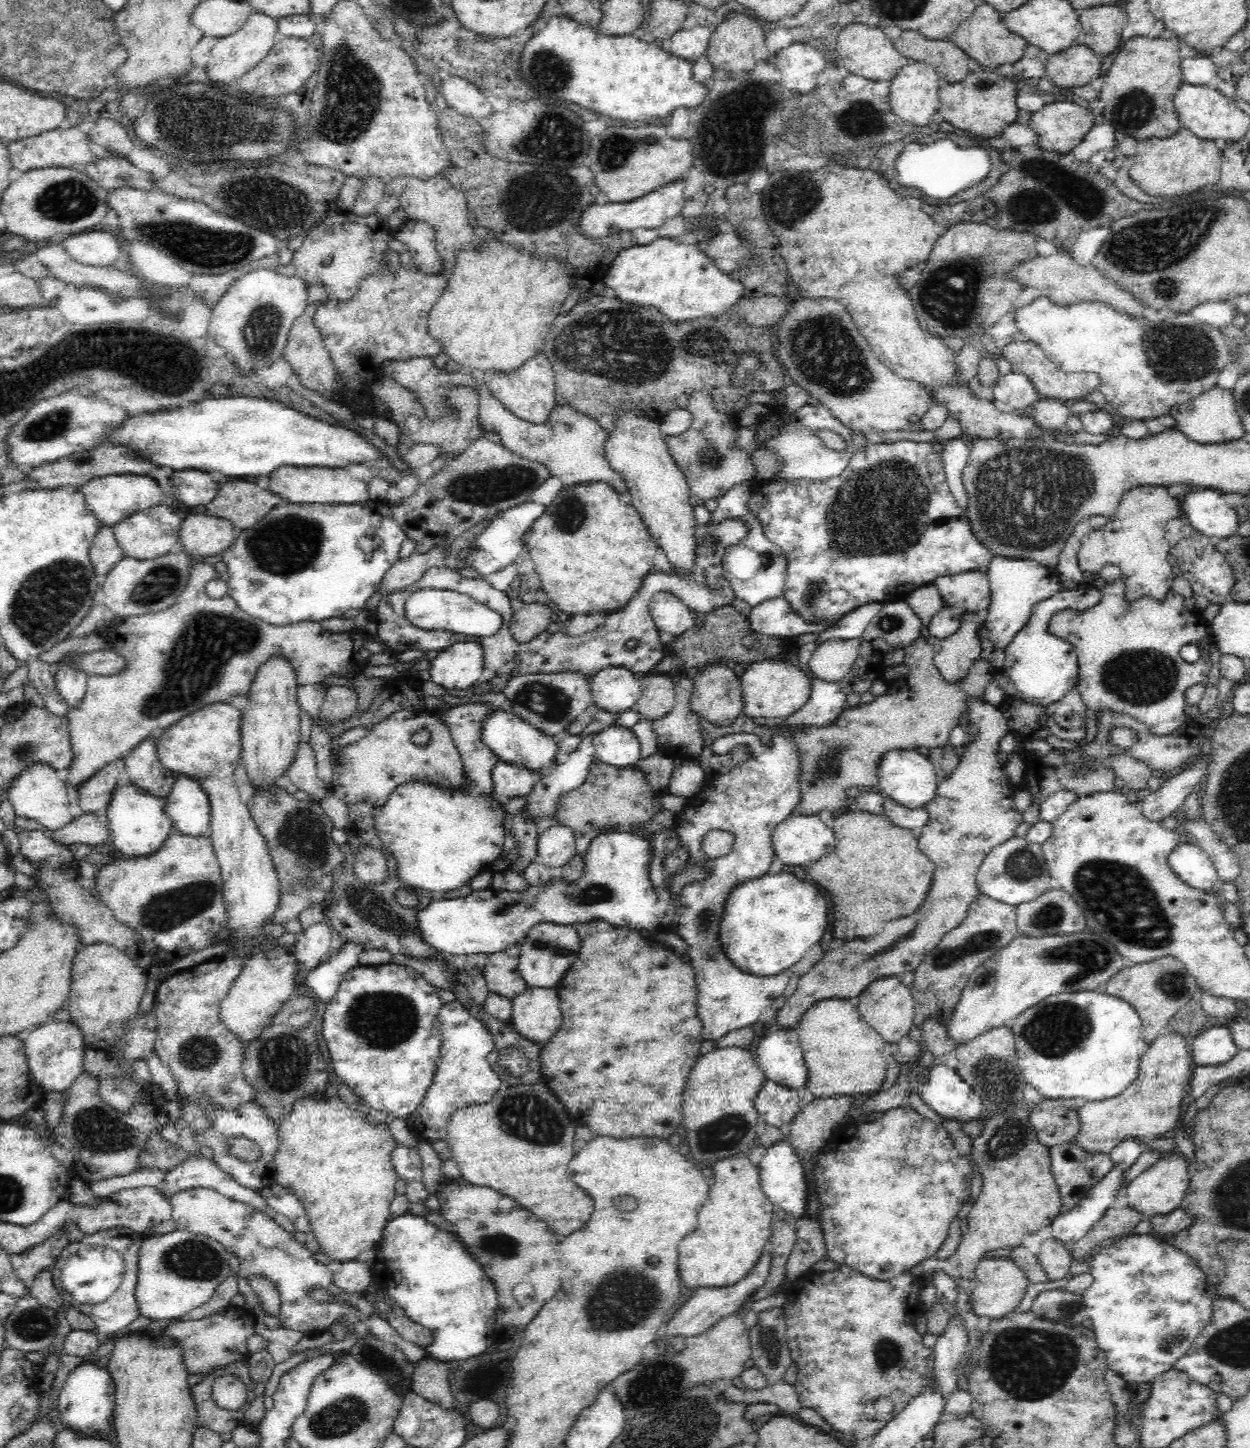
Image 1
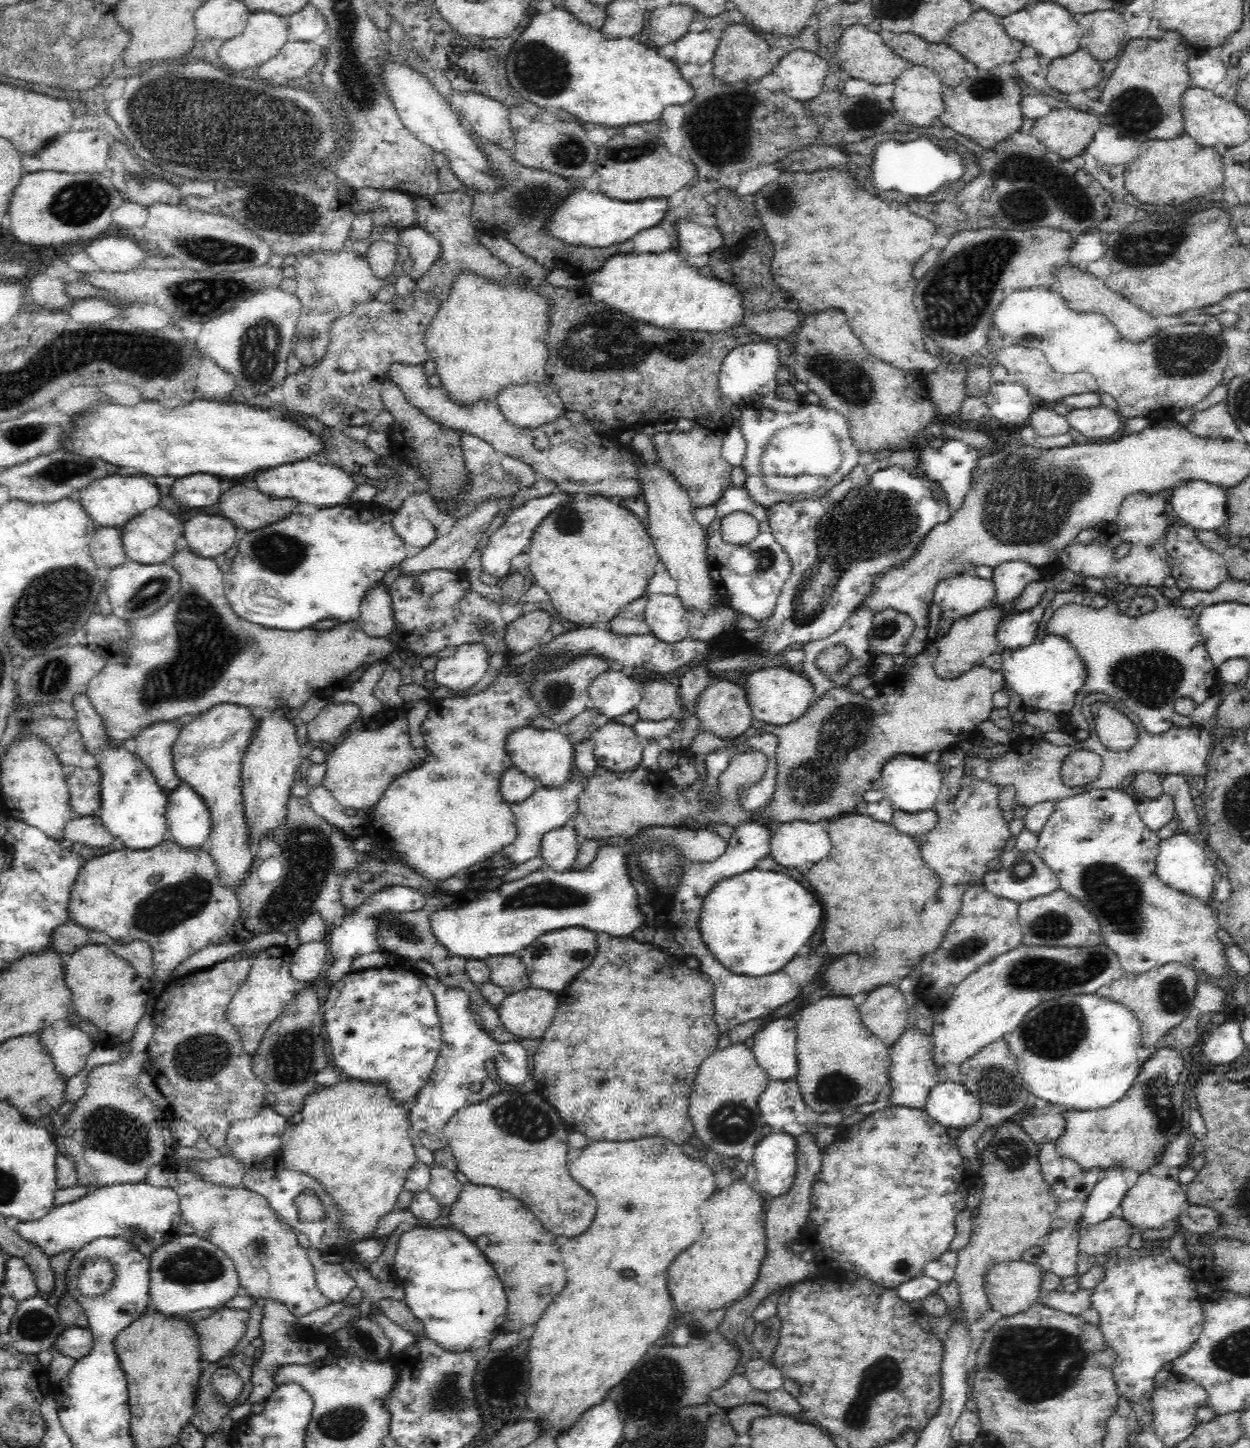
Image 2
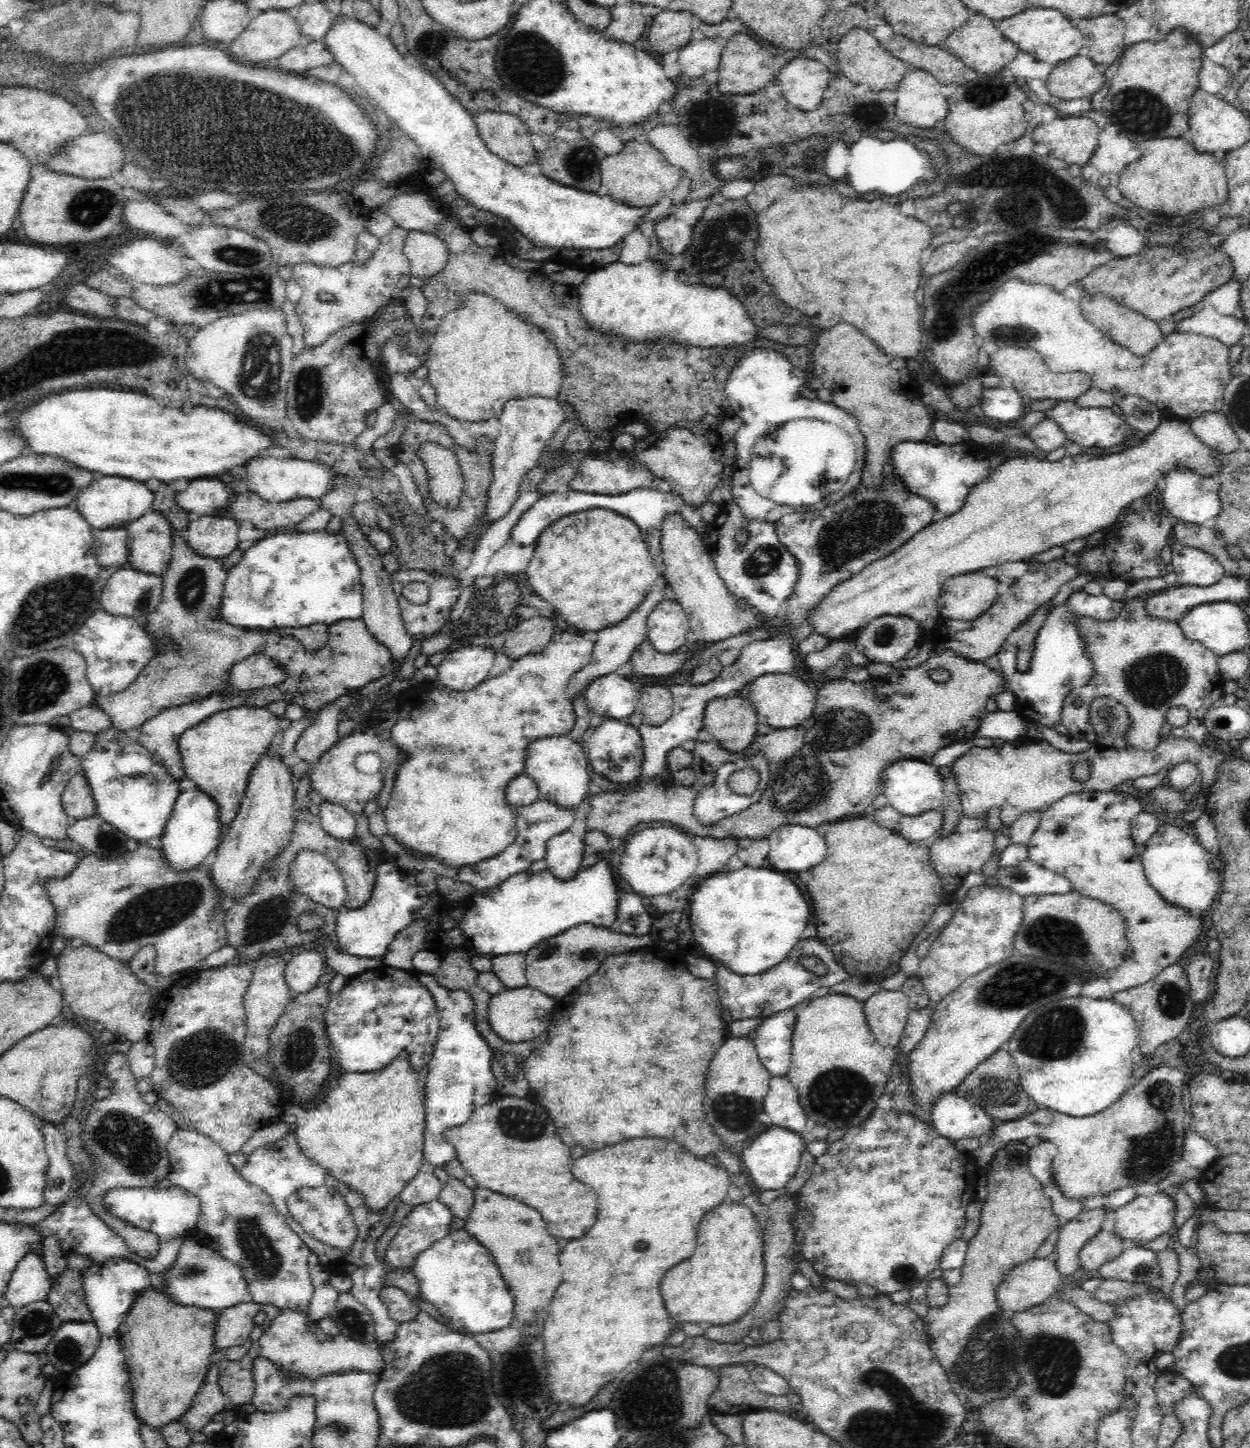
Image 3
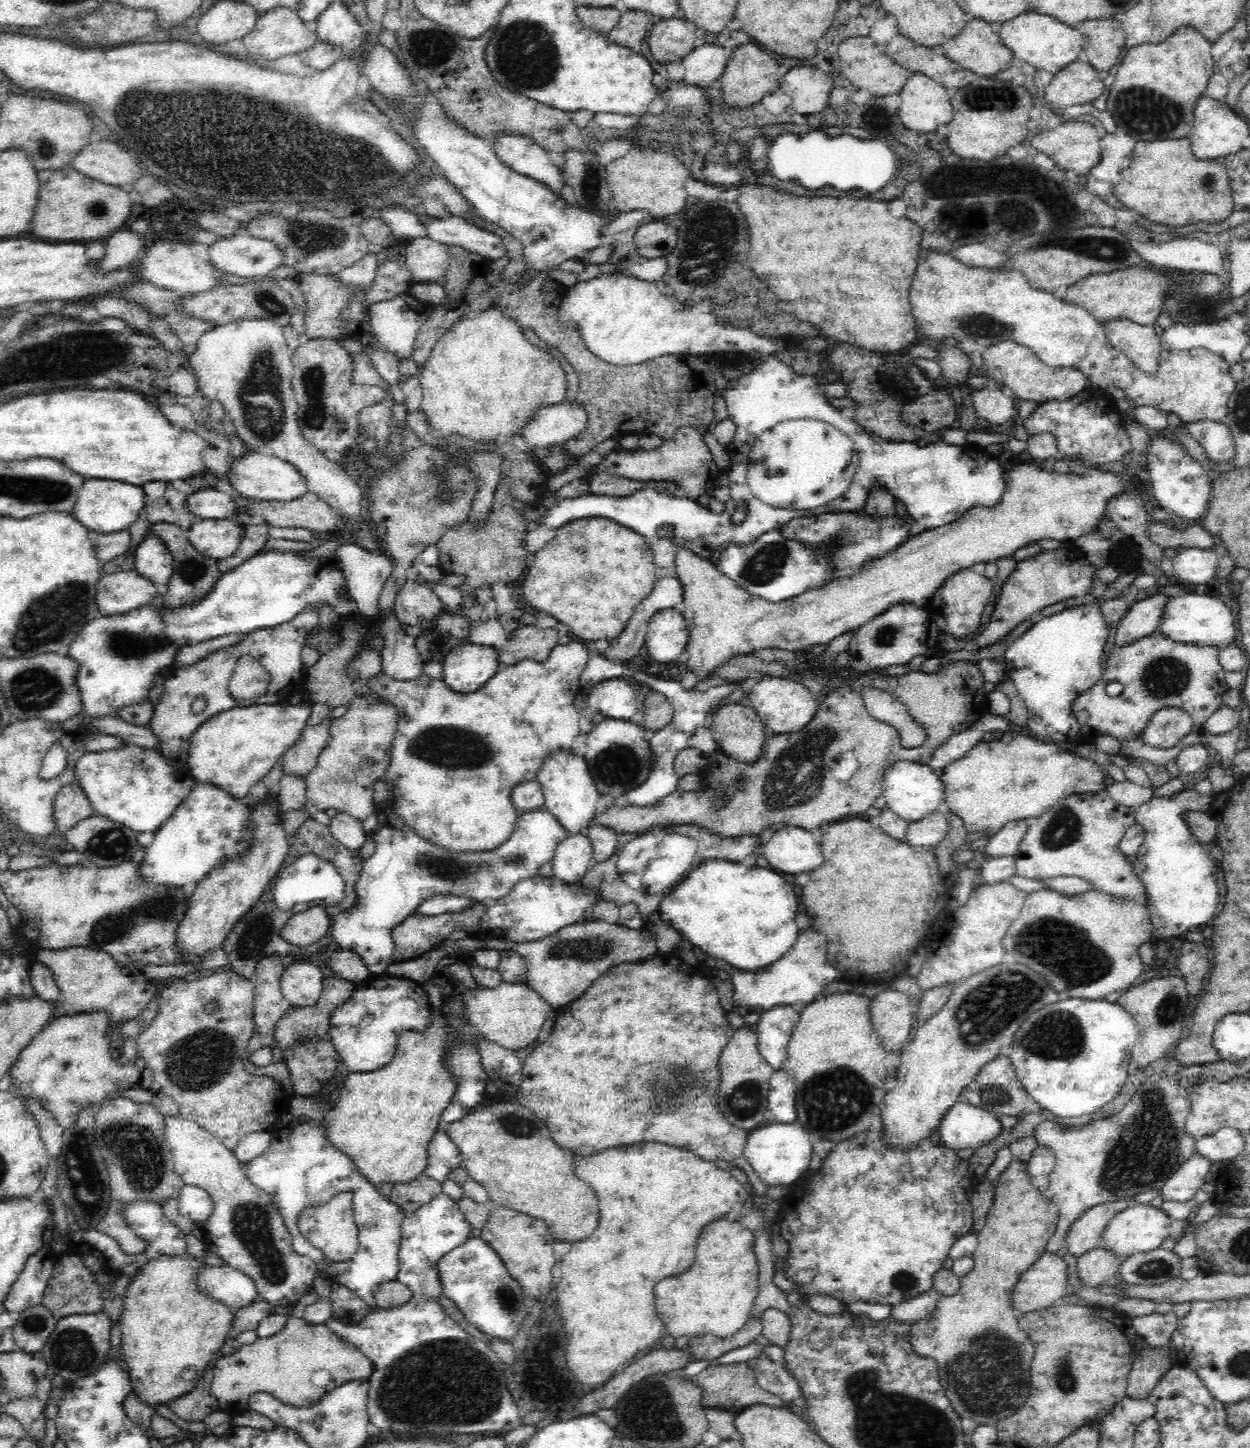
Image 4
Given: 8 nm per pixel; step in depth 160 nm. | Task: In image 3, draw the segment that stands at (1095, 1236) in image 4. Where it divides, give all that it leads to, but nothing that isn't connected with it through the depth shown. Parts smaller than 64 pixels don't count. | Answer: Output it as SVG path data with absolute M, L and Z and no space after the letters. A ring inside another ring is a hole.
M1102 1206L1079 1212L1076 1218L1067 1222L1068 1224L1062 1228L1055 1243L1056 1252L1058 1252L1055 1265L1060 1274L1072 1274L1080 1267L1080 1251L1094 1236L1098 1236L1102 1232L1106 1218L1105 1210Z

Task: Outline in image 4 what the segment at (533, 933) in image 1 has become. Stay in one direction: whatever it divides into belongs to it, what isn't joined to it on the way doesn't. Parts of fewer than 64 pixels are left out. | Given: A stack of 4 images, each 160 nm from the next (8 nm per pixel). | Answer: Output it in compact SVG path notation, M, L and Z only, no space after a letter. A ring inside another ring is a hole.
M590 921L566 926L549 936L530 942L506 941L505 938L480 939L484 949L513 950L521 954L527 969L526 984L532 987L550 1006L560 1008L566 1002L574 1002L598 974L606 974L610 966L618 966L618 962L642 964L650 954L660 954L657 940L641 929L632 930L620 924L606 921Z

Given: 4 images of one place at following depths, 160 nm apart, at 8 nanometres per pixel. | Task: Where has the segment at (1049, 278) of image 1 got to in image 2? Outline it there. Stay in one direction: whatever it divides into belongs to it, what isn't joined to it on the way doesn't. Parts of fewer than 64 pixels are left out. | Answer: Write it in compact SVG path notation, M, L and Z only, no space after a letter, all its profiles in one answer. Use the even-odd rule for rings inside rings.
M1062 266L1056 272L1056 279L1058 280L1054 290L1058 291L1071 310L1104 315L1116 327L1118 333L1122 334L1122 337L1128 339L1129 342L1144 342L1144 339L1151 337L1160 330L1152 315L1149 315L1122 295L1109 290L1104 282L1095 278L1092 274L1088 274L1088 272L1081 272L1074 266Z

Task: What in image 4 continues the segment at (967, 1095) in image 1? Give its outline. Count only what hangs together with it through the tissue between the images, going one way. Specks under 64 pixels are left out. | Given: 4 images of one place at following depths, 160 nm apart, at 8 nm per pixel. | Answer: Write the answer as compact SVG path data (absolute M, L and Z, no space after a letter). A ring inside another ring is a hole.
M959 1100L943 1114L938 1133L941 1143L952 1150L986 1145L1002 1132L1002 1123L993 1113Z

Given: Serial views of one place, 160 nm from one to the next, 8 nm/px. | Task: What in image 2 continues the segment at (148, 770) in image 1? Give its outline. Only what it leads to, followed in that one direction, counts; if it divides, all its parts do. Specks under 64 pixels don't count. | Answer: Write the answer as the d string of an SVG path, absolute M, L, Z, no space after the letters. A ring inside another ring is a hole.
M179 719L148 726L135 737L136 757L153 772L155 782L166 789L168 795L182 783L175 773L172 754L174 743L184 726Z

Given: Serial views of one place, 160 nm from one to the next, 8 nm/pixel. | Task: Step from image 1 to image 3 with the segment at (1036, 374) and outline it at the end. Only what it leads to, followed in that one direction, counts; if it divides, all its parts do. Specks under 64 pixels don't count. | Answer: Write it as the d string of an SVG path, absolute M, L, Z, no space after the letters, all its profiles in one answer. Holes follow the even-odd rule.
M1019 347L999 348L990 356L988 365L996 376L1008 376L1012 378L1014 388L1021 393L1027 401L1050 399L1055 401L1075 401L1086 392L1091 385L1092 379L1088 373L1069 372L1053 373L1047 366L1040 354L1033 349Z

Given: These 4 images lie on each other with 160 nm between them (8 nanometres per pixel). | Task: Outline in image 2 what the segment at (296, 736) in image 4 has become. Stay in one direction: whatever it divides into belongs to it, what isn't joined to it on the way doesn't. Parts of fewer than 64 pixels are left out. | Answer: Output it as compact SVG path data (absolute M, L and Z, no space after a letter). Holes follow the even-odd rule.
M232 704L214 706L202 716L191 718L172 748L175 773L204 799L209 808L212 816L209 854L215 860L219 880L232 890L248 877L248 870L256 863L242 807L241 769L247 746L258 730L256 718L259 716L253 714L249 707Z

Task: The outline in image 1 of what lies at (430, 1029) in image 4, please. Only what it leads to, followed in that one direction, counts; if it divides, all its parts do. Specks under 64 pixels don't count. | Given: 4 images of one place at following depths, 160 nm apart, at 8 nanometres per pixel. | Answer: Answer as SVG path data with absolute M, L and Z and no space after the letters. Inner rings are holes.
M526 987L512 1000L512 1026L522 1037L546 1044L556 1034L562 1014L560 997L556 988ZM337 1094L330 1097L323 1098L308 1098L304 1097L298 1099L293 1104L293 1109L290 1114L279 1123L279 1147L278 1152L275 1154L275 1178L279 1186L284 1186L284 1189L294 1194L294 1197L298 1197L302 1201L303 1208L307 1216L309 1216L309 1222L311 1230L314 1231L314 1238L321 1246L321 1250L328 1254L333 1260L340 1261L341 1263L346 1261L352 1261L356 1256L367 1257L370 1256L375 1246L380 1242L383 1236L384 1228L387 1226L387 1220L390 1218L389 1207L396 1195L396 1183L398 1174L392 1165L391 1154L392 1151L398 1145L392 1133L389 1131L389 1125L382 1123L373 1123L368 1121L368 1112L366 1112L366 1106L363 1104L360 1109L351 1109L344 1100L342 1100Z

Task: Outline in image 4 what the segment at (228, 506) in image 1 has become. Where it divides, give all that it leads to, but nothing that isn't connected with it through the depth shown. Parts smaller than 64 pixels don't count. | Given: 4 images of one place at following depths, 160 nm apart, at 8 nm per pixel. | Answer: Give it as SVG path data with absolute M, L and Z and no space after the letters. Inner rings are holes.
M310 492L288 502L260 501L250 506L249 512L262 516L270 526L303 528L317 534L337 530L339 521L335 510Z

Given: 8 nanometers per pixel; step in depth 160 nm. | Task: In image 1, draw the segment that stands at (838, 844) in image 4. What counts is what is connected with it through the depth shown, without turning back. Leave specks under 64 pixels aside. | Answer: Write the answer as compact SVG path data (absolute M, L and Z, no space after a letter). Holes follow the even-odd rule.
M849 811L841 814L834 820L834 852L822 856L818 862L810 866L810 878L828 892L834 904L832 936L838 940L850 942L850 938L878 934L878 930L882 930L886 922L912 914L926 900L926 890L930 890L935 866L920 852L918 842L912 836L918 833L902 830L892 824L885 814L875 815L866 811Z

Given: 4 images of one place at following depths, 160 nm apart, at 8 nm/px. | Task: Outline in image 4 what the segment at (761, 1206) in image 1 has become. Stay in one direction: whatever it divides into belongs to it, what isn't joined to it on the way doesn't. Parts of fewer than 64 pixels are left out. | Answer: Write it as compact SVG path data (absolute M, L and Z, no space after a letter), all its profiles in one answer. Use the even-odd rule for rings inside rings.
M726 1218L708 1224L696 1248L694 1266L656 1286L658 1318L664 1322L664 1335L699 1337L712 1335L725 1339L738 1332L750 1317L759 1293L759 1268L754 1252L755 1239L750 1230Z

